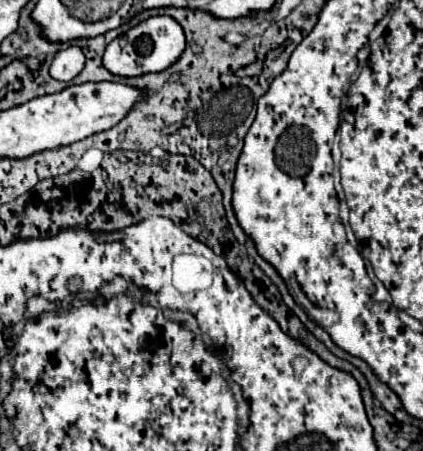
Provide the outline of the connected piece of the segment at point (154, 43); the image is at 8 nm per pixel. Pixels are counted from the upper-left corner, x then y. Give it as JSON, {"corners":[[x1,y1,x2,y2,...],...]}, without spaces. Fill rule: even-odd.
{"corners":[[153,16,131,28,125,36,115,38,103,54,103,66,115,76,133,78,133,76,163,72,171,68,181,58,183,50,185,50,183,28,177,22,173,22,173,18,169,16]]}

